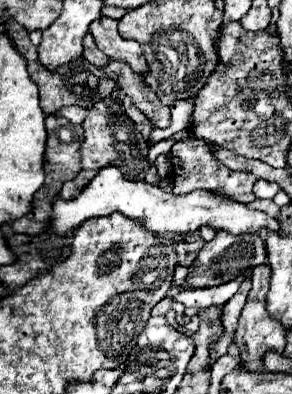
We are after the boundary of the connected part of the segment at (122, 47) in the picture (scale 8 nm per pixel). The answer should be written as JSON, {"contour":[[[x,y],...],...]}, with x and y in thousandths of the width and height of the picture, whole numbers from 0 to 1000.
{"contour":[[[346,41],[305,66],[305,81],[318,86],[332,122],[353,127],[373,147],[435,157],[483,203],[503,198],[503,162],[483,137],[483,117],[469,107],[449,107],[408,91],[401,51]]]}

